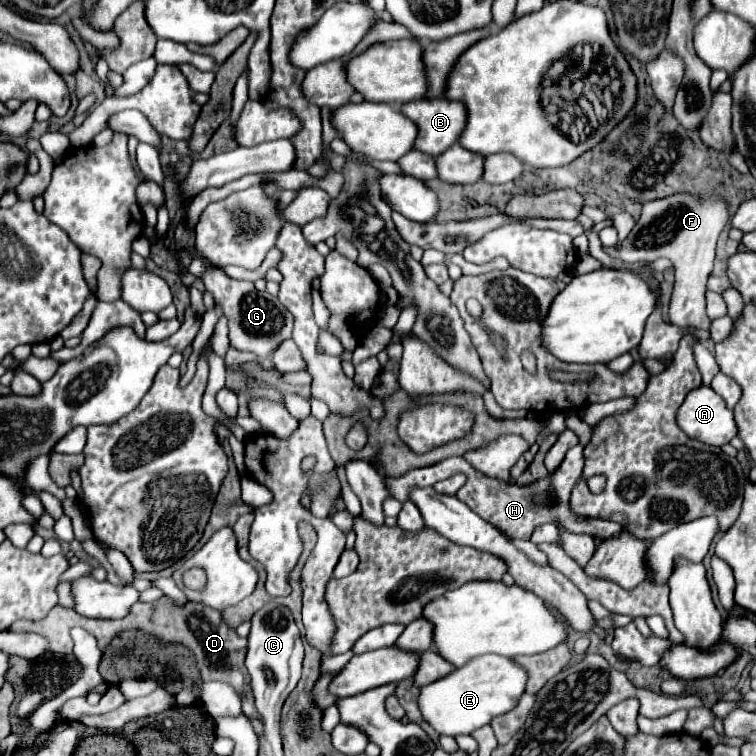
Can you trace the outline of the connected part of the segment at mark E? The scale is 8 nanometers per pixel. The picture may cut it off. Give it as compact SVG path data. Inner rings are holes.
M485 654L471 658L465 666L455 668L451 674L431 684L425 684L419 690L417 706L421 710L423 720L437 732L447 736L471 734L473 730L489 724L491 718L515 708L517 700L525 690L525 682L525 670L513 664L513 660L497 654Z

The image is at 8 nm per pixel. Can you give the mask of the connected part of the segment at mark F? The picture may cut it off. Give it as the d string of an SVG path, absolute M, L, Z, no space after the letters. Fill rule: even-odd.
M675 194L671 198L653 200L643 206L641 218L637 220L635 230L621 242L619 248L603 248L611 258L619 258L623 262L641 262L641 260L657 260L669 258L675 266L675 286L669 304L669 320L681 328L710 329L711 318L705 312L707 278L713 270L715 244L727 222L727 208L723 200L709 198L697 200L687 194ZM645 248L653 248L647 250ZM651 252L651 258L645 254Z

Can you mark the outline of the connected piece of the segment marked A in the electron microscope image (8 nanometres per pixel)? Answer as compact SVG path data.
M699 386L687 394L681 410L677 410L677 426L689 438L711 446L723 446L737 436L733 410L709 386Z

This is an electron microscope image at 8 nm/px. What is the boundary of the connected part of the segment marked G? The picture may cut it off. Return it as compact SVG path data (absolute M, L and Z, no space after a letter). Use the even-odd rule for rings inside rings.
M213 268L201 278L207 292L211 292L215 304L221 306L223 316L229 320L229 340L235 348L255 352L259 358L269 358L269 354L273 354L273 350L277 350L277 346L285 342L285 338L291 338L293 314L289 314L289 310L281 306L277 296L255 290L253 282L231 280L221 272L221 268Z

